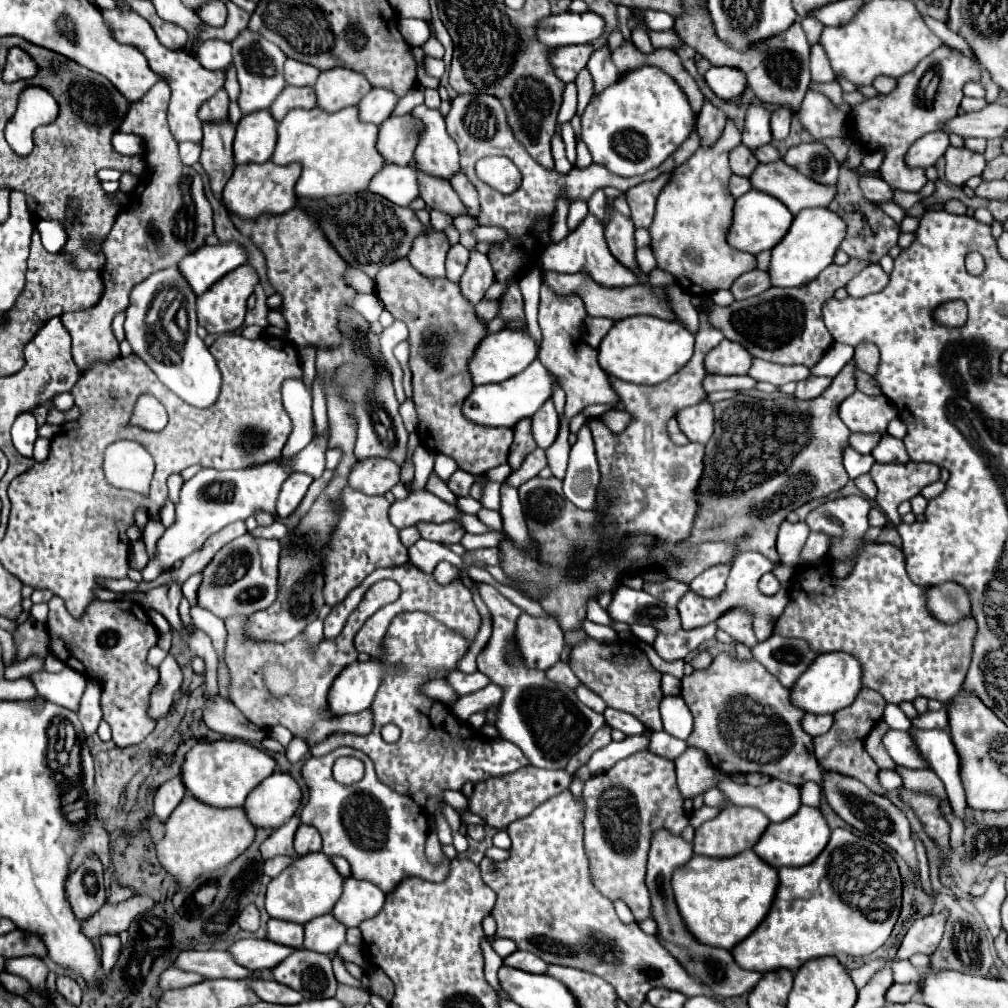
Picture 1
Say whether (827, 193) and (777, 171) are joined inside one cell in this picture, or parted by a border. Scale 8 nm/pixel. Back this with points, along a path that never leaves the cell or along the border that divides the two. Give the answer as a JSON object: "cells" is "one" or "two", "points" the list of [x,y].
{"cells":"one","points":[[802,185]]}

